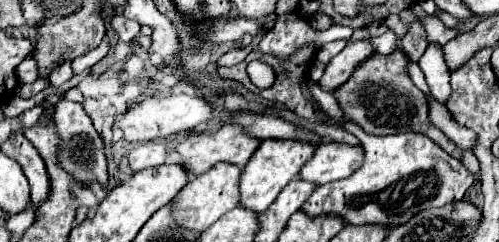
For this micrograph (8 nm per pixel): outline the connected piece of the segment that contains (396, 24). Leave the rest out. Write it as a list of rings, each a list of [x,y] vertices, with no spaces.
[[[388,16],[384,20],[384,24],[388,26],[388,30],[392,30],[396,34],[396,38],[404,38],[408,34],[408,24],[404,24],[398,16]]]

